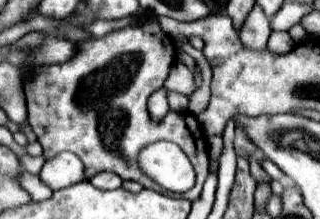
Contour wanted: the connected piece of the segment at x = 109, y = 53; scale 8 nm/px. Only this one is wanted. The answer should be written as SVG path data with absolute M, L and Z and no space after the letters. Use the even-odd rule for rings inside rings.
M147 17L101 39L79 43L77 55L67 63L43 67L41 75L27 81L23 89L29 125L43 147L45 159L71 151L83 161L85 179L91 179L101 171L113 171L121 179L139 181L147 189L171 195L171 191L165 191L139 169L137 157L143 147L155 141L173 141L185 151L197 173L193 189L173 195L189 201L199 199L209 175L209 153L201 123L189 111L169 111L163 121L155 123L147 111L147 99L163 87L175 55L177 49L173 39L161 31L155 17Z

